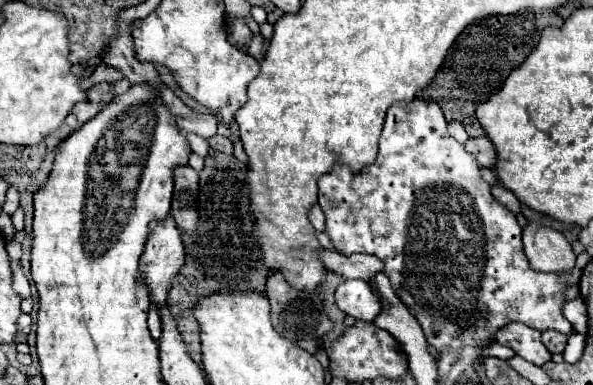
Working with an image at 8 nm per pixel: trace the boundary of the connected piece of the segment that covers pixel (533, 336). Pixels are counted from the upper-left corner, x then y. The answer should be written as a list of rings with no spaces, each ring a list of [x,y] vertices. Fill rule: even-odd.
[[[511,322],[503,326],[503,330],[495,332],[493,340],[503,346],[509,346],[515,354],[521,354],[521,358],[535,366],[543,366],[551,360],[551,352],[541,342],[541,332],[521,322]]]

